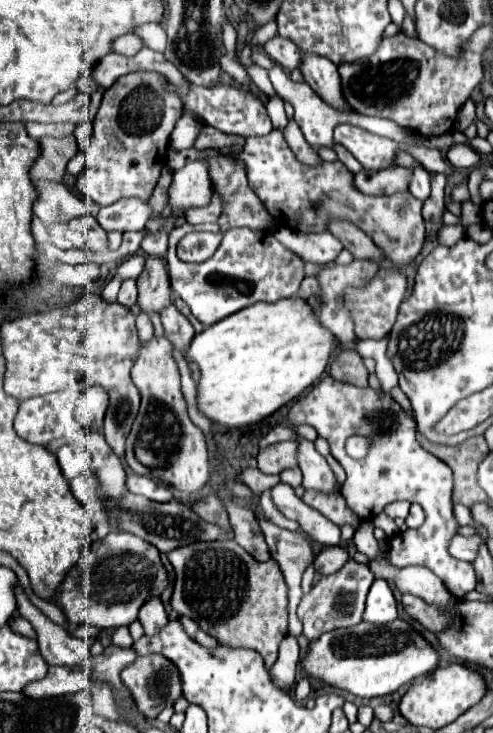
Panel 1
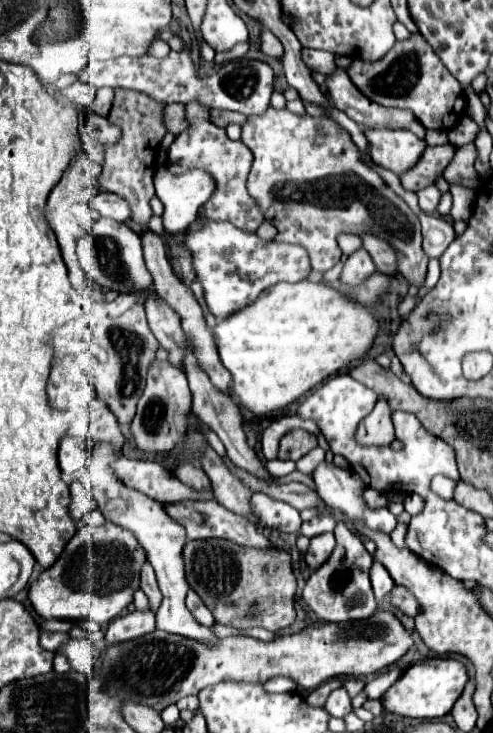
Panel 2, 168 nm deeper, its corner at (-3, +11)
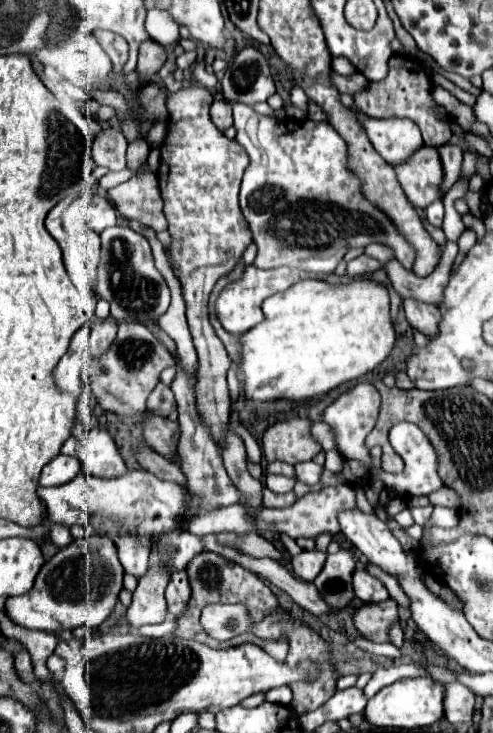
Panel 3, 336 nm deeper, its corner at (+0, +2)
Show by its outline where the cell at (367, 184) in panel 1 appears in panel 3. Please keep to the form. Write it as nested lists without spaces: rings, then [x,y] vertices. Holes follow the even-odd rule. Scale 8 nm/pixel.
[[[446,144],[446,146],[440,146],[438,152],[440,152],[440,158],[442,158],[442,166],[444,166],[442,192],[448,192],[452,188],[452,184],[460,178],[464,150],[460,146],[456,146],[456,144]]]

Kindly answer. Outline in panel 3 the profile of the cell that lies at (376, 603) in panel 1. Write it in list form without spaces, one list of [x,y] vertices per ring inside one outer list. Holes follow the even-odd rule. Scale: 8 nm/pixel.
[[[356,568],[356,574],[352,574],[352,586],[356,590],[356,596],[368,604],[368,602],[382,602],[388,598],[388,590],[386,586],[376,580],[374,576],[370,576],[364,568]]]

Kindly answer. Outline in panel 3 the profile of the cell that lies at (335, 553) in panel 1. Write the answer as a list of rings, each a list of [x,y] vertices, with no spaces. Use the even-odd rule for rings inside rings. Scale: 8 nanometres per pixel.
[[[310,550],[310,552],[300,552],[296,556],[292,556],[292,570],[294,570],[294,576],[300,578],[300,580],[314,580],[322,566],[326,562],[326,554],[324,552],[316,552],[316,550]]]

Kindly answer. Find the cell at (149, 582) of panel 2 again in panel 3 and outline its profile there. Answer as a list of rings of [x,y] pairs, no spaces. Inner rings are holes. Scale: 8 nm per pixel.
[[[118,536],[114,538],[116,552],[120,558],[120,564],[128,574],[142,576],[148,570],[148,550],[140,546],[140,538],[136,536]]]

